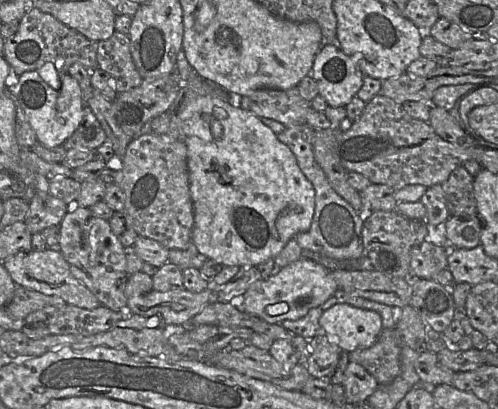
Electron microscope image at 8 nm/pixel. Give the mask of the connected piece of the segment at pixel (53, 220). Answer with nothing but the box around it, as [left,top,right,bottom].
[24,193,68,234]

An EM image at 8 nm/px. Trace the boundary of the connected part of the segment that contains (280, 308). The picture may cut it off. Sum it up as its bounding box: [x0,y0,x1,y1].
[235,258,338,324]

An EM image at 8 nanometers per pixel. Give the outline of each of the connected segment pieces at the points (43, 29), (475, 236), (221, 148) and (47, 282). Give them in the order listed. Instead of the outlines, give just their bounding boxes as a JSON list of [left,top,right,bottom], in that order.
[[4,7,98,85],[445,215,481,249],[179,96,315,266],[2,249,102,309]]

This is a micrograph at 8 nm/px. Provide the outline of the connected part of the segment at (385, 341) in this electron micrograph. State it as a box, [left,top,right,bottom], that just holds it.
[349,328,401,385]

